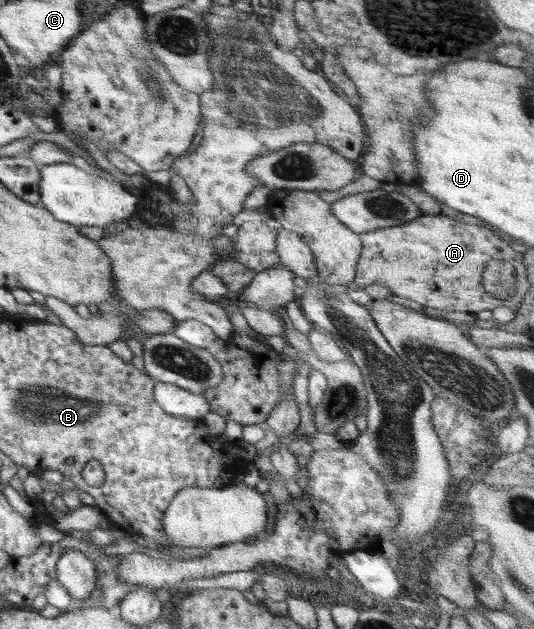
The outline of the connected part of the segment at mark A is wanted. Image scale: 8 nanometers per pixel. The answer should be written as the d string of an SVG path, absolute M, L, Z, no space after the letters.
M432 215L422 216L418 220L411 220L400 226L362 233L360 239L363 248L353 280L354 284L360 288L378 282L387 286L396 296L416 301L425 308L450 310L450 312L476 314L480 311L493 311L502 307L500 299L496 300L493 294L482 290L480 286L482 273L484 266L490 260L514 260L516 252L504 240L500 240L496 234L492 234L486 228L468 226L448 216Z

